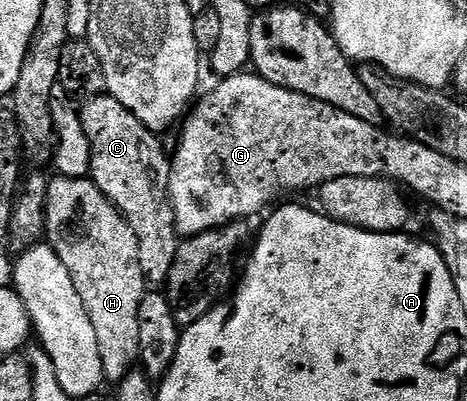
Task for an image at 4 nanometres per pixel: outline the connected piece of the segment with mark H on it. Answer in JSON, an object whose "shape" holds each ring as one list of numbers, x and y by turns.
{"shape":[[59,175,53,176,48,183,44,232,46,243,58,255,58,259,66,263,66,271,70,271,74,287,78,287,78,295,82,295,82,303,90,315,90,323,94,323,94,331,98,334,98,349,102,351,105,378,109,382,118,383,128,373,133,372,134,366,140,360,138,307,142,307,146,282,142,263,138,259,138,235,134,235,130,223,116,210,115,205,97,187,95,181,88,177]]}

